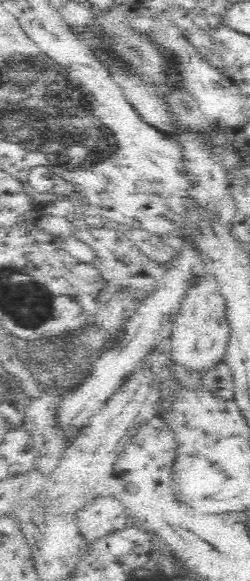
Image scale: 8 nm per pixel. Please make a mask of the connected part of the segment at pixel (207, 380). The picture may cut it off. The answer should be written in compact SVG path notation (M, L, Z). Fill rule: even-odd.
M224 356L205 368L203 372L197 372L194 377L199 389L209 391L221 401L234 401L233 373Z

